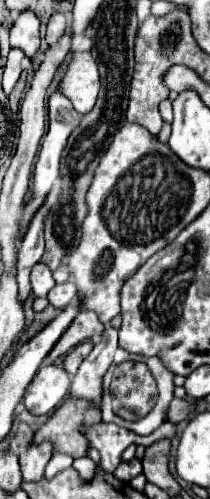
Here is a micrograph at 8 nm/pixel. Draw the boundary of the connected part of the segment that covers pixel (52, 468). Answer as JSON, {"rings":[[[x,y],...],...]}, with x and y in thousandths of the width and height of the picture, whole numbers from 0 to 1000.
{"rings":[[[281,906],[252,910],[252,918],[233,922],[233,930],[224,930],[224,938],[214,938],[214,958],[252,958],[252,954],[271,954],[290,942],[329,938],[338,926],[348,926],[348,918],[319,914],[319,910],[281,910]]]}

